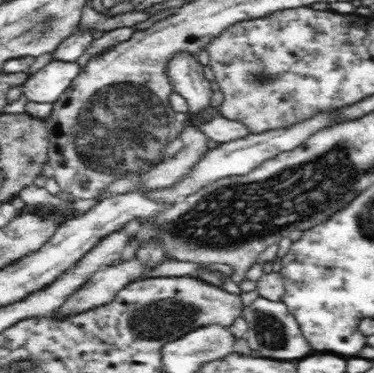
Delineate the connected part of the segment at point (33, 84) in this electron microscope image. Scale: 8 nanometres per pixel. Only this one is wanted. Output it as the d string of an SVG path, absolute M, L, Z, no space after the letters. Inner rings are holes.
M50 62L24 83L28 102L54 103L66 94L81 74L78 63Z

